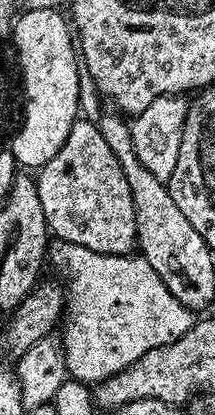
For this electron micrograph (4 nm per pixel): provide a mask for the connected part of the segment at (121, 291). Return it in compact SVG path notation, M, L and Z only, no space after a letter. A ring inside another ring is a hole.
M60 239L50 244L49 263L59 270L58 278L65 284L65 322L61 342L67 373L72 379L80 379L88 385L99 383L121 373L121 369L131 367L133 361L149 353L149 349L172 343L191 328L193 312L165 289L165 281L153 273L153 265L142 257L134 254L102 255Z

